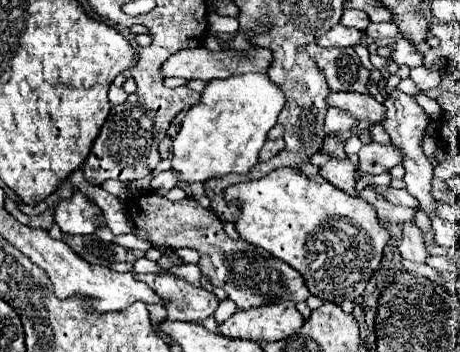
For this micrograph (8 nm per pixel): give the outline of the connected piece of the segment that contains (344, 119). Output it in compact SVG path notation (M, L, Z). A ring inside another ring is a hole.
M329 107L325 111L325 133L331 135L331 133L343 133L345 129L351 129L353 125L357 123L357 119L353 119L349 113L337 109L337 107Z

